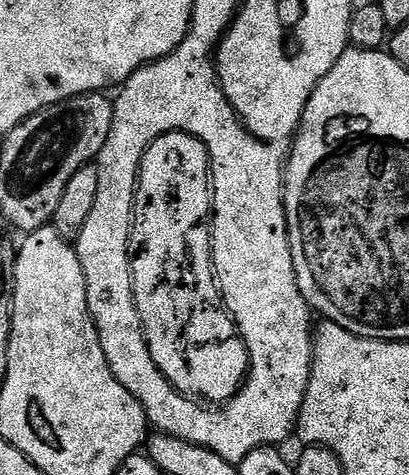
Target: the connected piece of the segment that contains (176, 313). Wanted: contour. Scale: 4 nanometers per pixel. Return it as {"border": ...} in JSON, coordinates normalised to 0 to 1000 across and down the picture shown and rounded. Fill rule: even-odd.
{"border":[[[430,276],[425,282],[396,282],[352,320],[347,343],[337,356],[337,389],[328,394],[328,440],[318,472],[318,587],[328,608],[328,638],[337,651],[337,674],[355,720],[362,724],[367,758],[381,766],[418,813],[438,829],[457,832],[477,842],[491,842],[504,851],[550,851],[582,827],[594,804],[601,802],[601,783],[611,777],[611,752],[601,739],[597,716],[582,705],[582,691],[572,672],[553,659],[540,619],[533,615],[533,598],[523,583],[523,545],[518,541],[518,368],[513,364],[513,331],[504,307],[487,291],[472,291],[465,282]]]}

